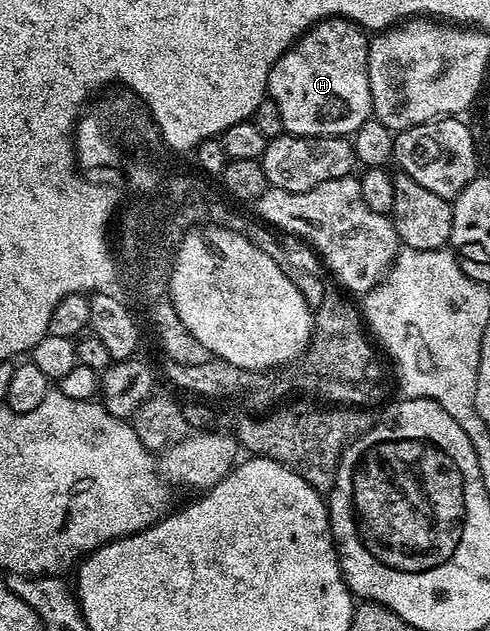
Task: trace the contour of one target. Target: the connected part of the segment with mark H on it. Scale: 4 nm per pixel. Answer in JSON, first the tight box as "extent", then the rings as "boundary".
{"extent":[268,18,372,137],"boundary":[[[331,18],[313,24],[297,42],[270,67],[268,96],[279,107],[285,131],[292,136],[353,137],[357,128],[371,119],[372,92],[369,90],[369,43],[363,29],[350,20]]]}

